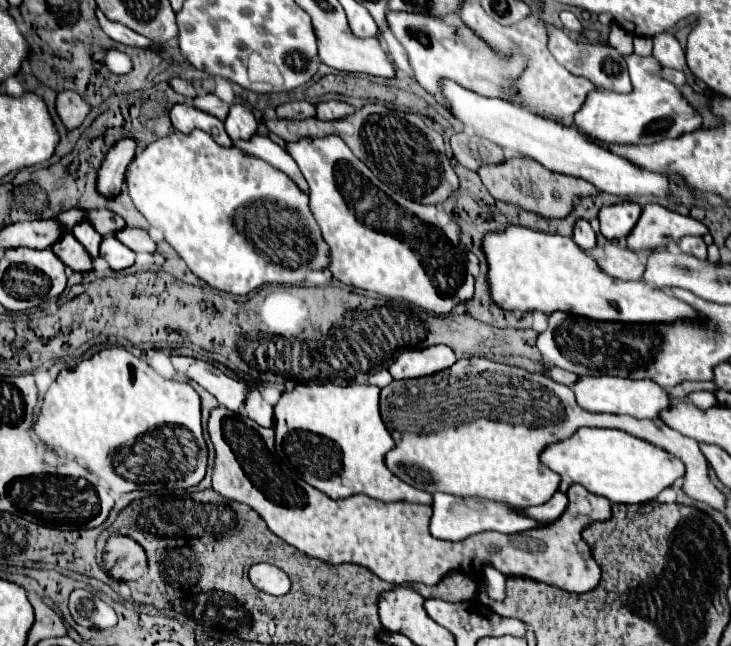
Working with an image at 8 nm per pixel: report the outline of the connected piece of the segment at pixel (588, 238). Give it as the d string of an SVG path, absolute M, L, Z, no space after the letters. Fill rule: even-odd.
M576 220L572 238L574 238L574 242L576 242L582 250L586 250L586 252L590 252L590 250L596 248L596 234L594 234L592 226L590 226L586 220Z

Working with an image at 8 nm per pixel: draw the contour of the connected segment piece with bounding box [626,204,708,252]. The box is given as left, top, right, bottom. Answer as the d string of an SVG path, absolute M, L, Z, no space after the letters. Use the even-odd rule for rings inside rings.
M646 204L634 230L628 234L628 248L634 252L648 252L650 248L666 248L670 242L678 242L684 236L704 236L708 228L678 212L672 212L660 204Z

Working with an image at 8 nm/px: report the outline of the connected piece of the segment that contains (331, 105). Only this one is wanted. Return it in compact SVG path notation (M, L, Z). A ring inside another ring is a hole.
M338 100L320 102L316 108L318 108L318 112L316 112L318 120L338 120L338 118L344 118L344 116L350 116L356 112L356 108L352 104L338 102Z

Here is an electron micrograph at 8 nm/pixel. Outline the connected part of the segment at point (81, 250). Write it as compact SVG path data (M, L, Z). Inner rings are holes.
M68 232L60 244L52 246L52 252L74 272L90 272L92 270L92 258L88 256L86 248Z

